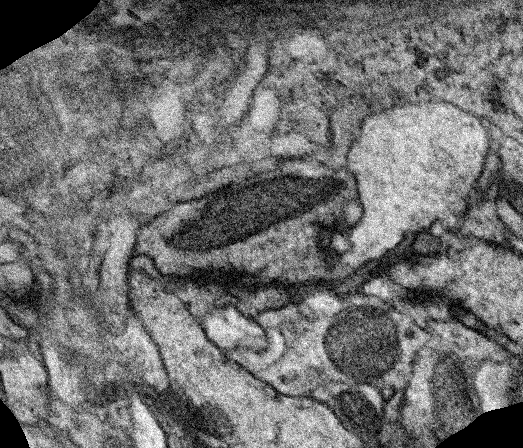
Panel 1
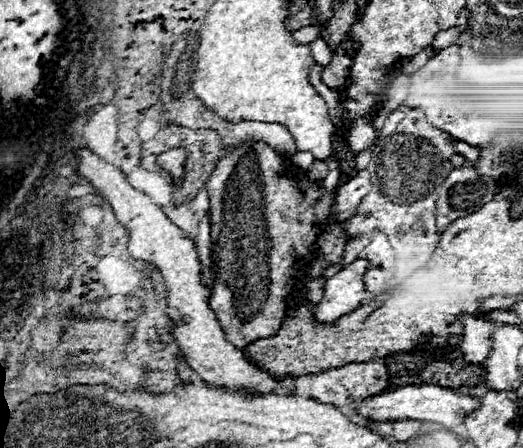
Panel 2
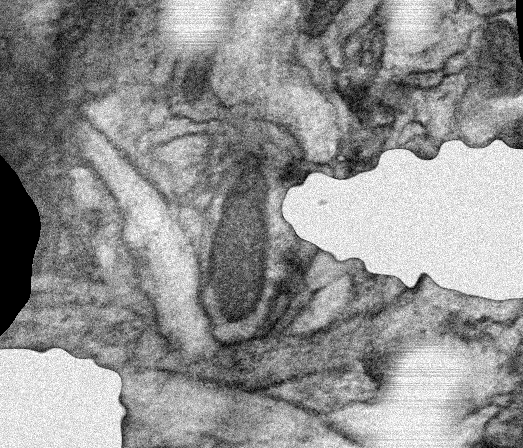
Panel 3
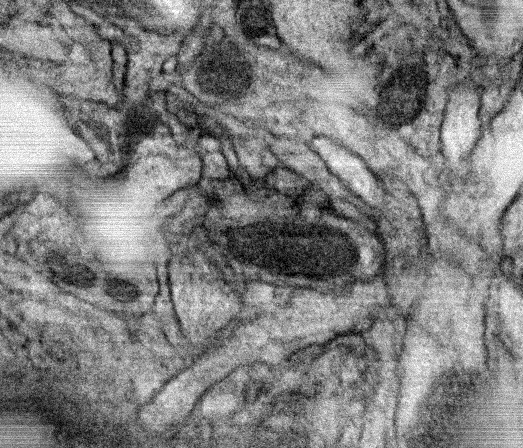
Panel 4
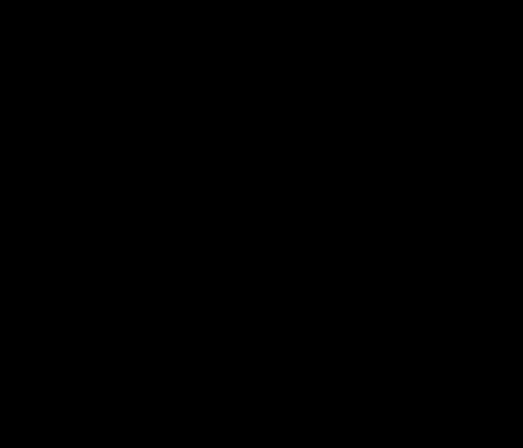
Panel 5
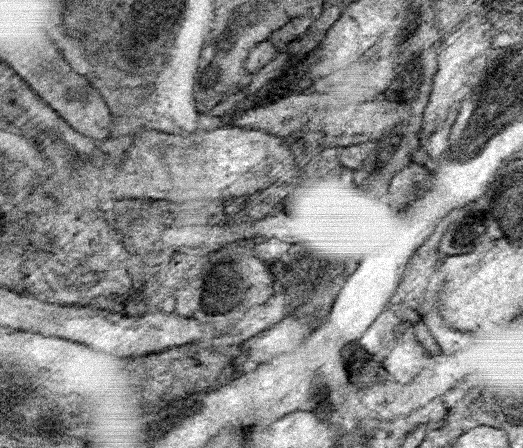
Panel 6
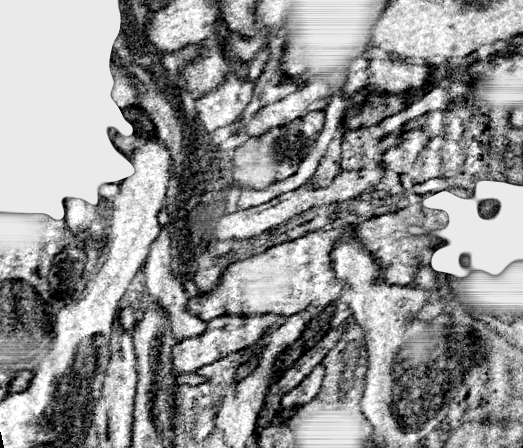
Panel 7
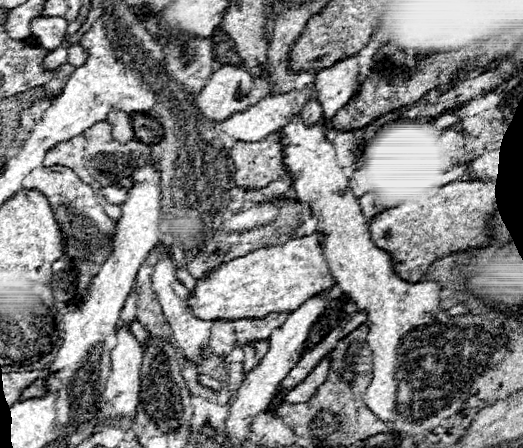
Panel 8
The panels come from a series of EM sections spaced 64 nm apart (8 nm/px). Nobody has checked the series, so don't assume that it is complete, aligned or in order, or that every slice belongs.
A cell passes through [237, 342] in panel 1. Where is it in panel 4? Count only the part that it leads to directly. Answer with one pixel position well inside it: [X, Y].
[351, 169]

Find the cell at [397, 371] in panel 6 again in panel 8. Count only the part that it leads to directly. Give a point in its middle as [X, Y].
[107, 161]

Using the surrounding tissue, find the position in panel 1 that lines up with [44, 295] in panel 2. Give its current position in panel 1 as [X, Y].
[123, 42]

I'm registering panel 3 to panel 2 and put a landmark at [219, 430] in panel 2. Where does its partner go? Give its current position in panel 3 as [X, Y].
[199, 424]

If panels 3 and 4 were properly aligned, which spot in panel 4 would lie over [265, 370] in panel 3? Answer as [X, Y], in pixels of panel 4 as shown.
[408, 223]

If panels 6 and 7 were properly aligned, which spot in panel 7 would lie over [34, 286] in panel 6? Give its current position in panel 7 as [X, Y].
[464, 102]

